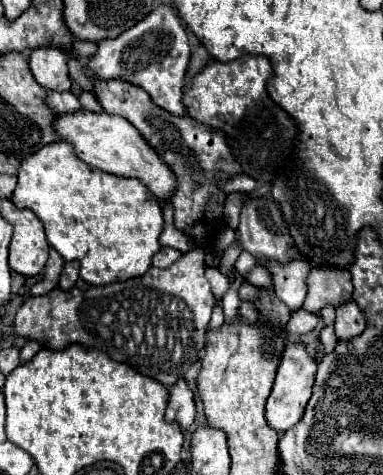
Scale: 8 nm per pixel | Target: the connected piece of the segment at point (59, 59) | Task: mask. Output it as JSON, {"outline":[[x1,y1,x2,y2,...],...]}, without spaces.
{"outline":[[39,48,29,54,29,66,35,80,45,90,67,92,71,90,71,78,67,70,67,58,59,48]]}

